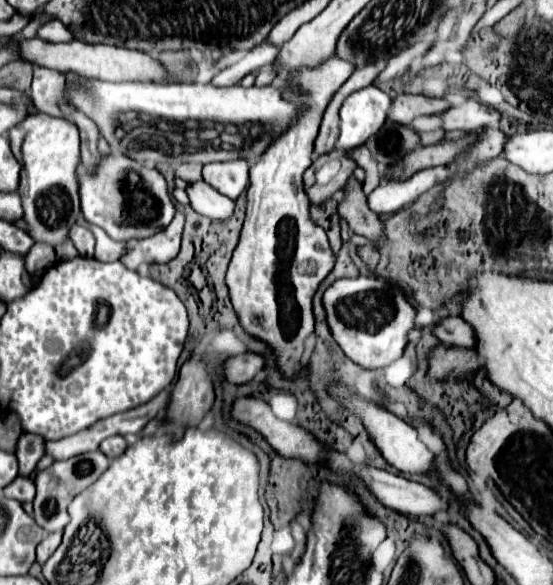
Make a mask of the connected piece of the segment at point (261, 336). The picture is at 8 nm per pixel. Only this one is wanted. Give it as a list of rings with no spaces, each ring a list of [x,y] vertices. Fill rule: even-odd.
[[[333,54],[321,66],[301,70],[289,80],[291,84],[299,84],[307,94],[287,94],[287,98],[303,102],[307,108],[297,124],[279,136],[249,172],[247,218],[227,270],[231,304],[241,328],[273,350],[275,366],[285,378],[297,378],[303,368],[303,344],[313,334],[315,324],[311,300],[321,280],[333,270],[337,258],[327,242],[325,230],[309,218],[311,202],[303,192],[303,172],[313,162],[313,140],[317,138],[321,116],[331,96],[351,72],[353,66]]]

